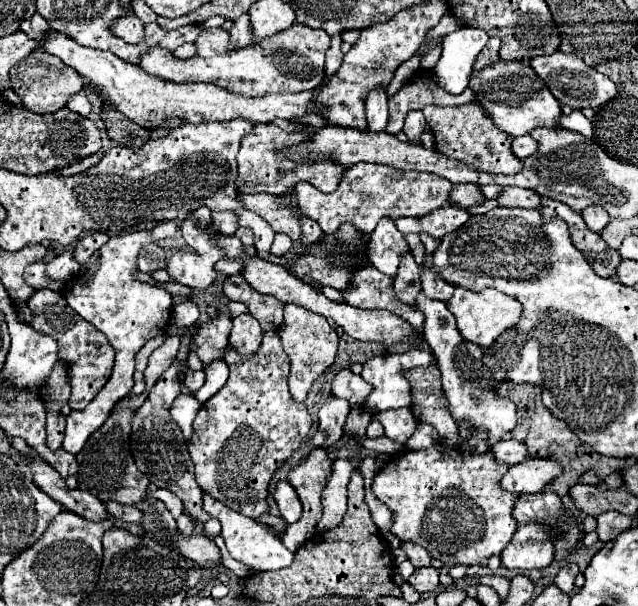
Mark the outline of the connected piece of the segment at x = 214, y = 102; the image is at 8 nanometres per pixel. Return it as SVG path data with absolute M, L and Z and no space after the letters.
M49 31L47 39L41 41L41 47L51 53L57 55L65 65L73 67L85 81L93 83L99 91L99 95L103 99L109 101L111 107L115 107L119 113L123 113L127 119L131 119L133 123L145 127L145 129L155 129L159 127L167 117L183 117L187 123L209 123L209 121L231 121L237 117L243 119L251 119L253 123L271 123L273 119L281 117L281 119L291 119L291 117L303 117L307 113L319 113L323 111L323 105L315 99L315 93L321 89L313 89L313 91L301 91L301 93L269 93L269 95L261 95L261 97L247 97L241 93L233 93L227 91L223 87L217 87L213 83L173 83L173 81L163 81L159 77L147 75L145 71L139 71L137 65L127 63L123 59L119 59L117 55L111 55L111 51L99 51L93 47L85 47L79 45L75 39L71 39L69 35L63 35L59 31Z

